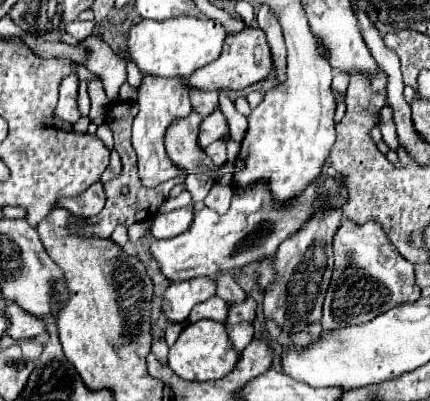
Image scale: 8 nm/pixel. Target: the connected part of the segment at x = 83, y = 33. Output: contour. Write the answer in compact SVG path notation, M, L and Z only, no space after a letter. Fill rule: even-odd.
M73 21L65 29L75 39L87 39L93 33L93 29L95 29L95 21Z

